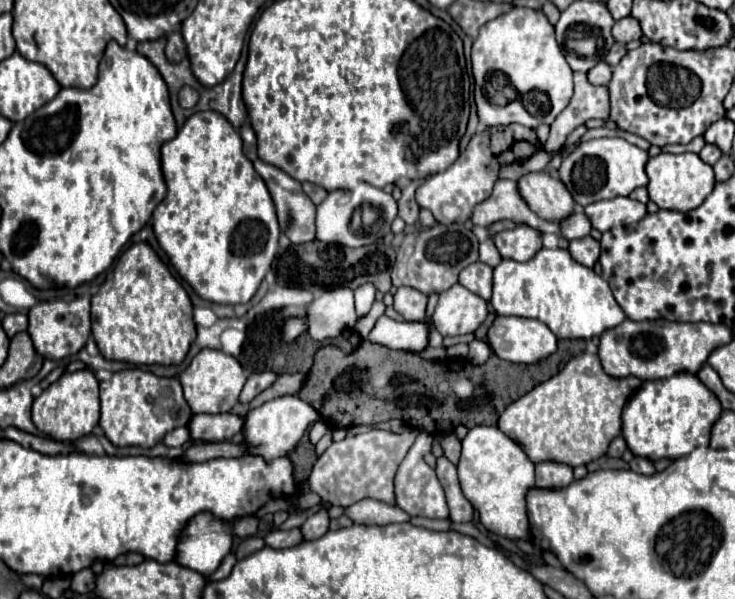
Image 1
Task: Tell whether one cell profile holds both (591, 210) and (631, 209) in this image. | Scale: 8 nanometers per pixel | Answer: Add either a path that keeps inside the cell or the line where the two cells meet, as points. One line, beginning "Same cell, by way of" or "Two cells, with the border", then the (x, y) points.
Same cell, by way of (629, 207)

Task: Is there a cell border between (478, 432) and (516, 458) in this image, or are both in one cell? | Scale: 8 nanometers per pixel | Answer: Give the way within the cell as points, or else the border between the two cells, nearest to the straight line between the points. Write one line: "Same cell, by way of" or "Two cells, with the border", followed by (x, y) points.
Same cell, by way of (516, 453)

